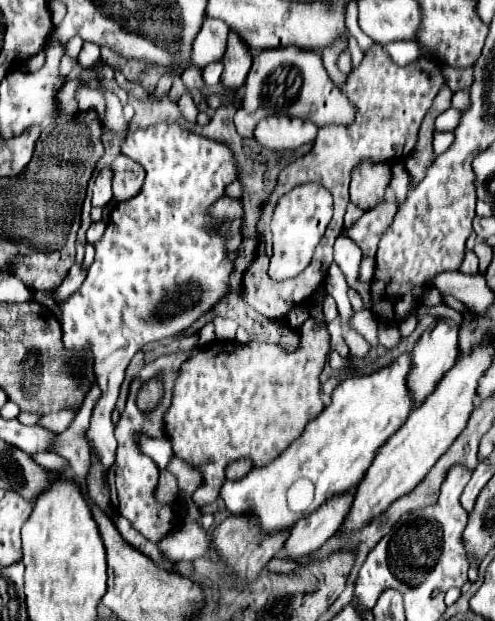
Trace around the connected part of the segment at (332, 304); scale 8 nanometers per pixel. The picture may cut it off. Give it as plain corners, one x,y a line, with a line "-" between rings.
326,295
322,311
325,322
330,322
338,316
338,309
335,300
330,295

